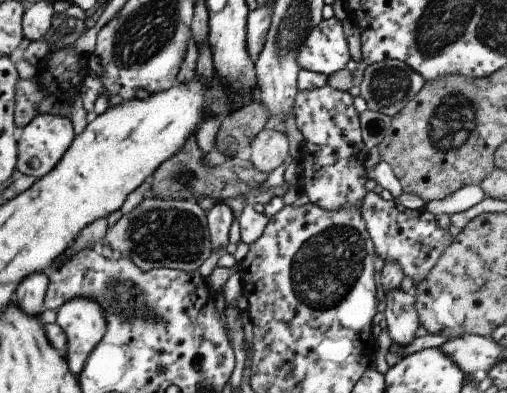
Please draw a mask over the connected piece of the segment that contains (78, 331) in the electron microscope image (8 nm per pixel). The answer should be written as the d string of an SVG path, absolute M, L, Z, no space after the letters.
M72 298L56 310L56 315L55 322L67 335L67 366L78 377L87 357L105 336L104 308L94 298Z

